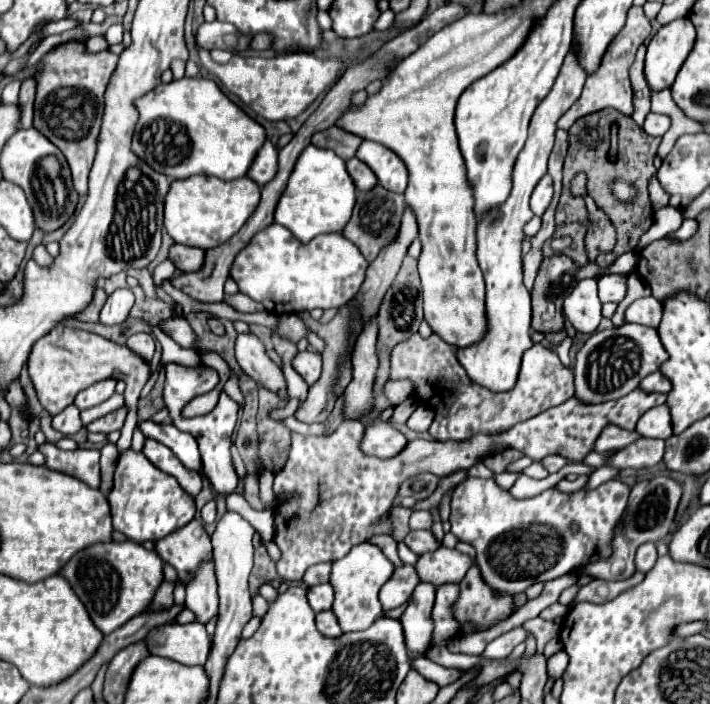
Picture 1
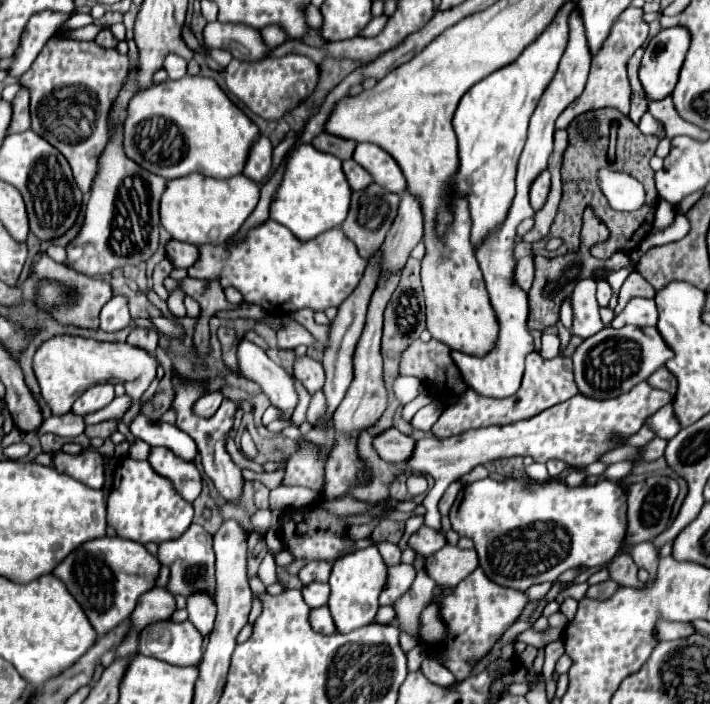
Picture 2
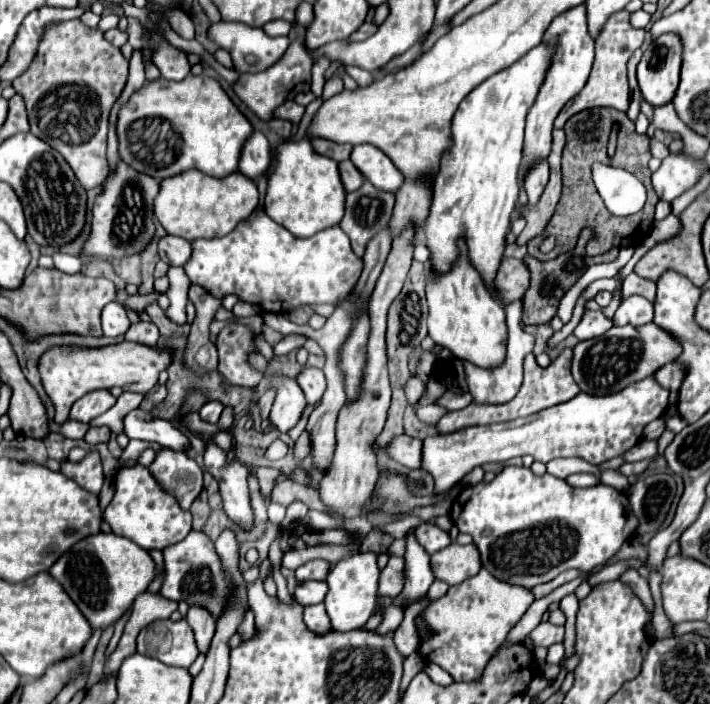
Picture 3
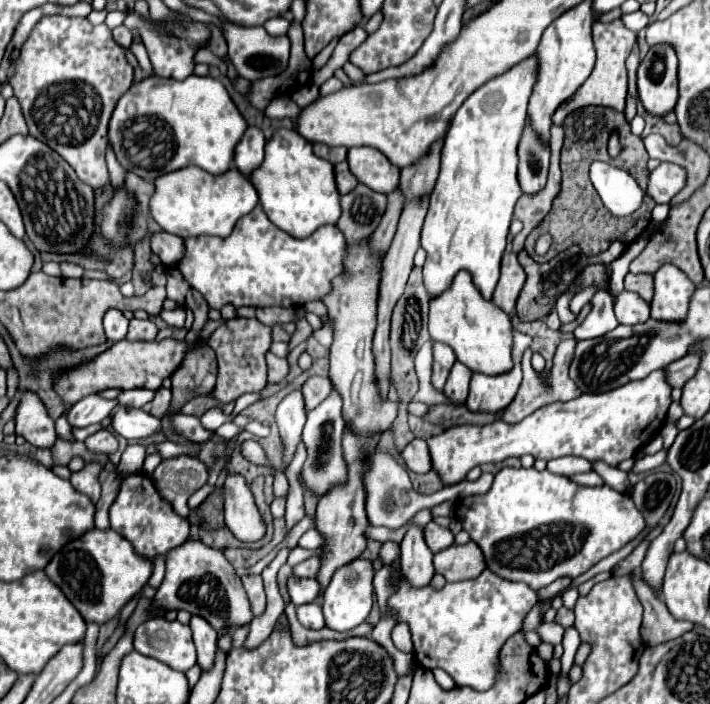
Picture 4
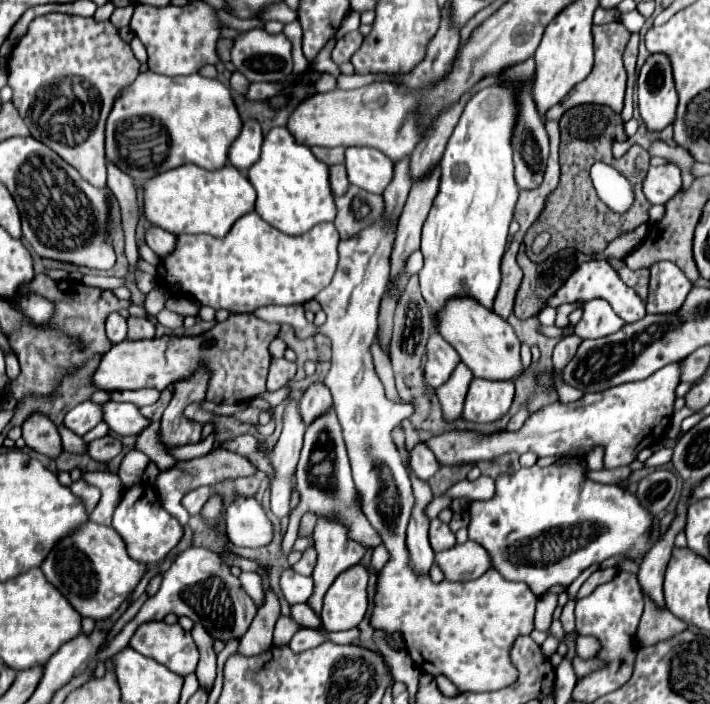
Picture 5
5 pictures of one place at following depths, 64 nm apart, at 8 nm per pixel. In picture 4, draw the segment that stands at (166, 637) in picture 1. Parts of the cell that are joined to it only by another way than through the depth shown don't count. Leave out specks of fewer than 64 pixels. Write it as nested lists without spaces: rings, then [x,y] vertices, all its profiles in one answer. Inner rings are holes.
[[[150,618],[138,626],[134,632],[134,650],[140,654],[152,656],[166,666],[178,670],[178,672],[188,672],[194,666],[194,642],[192,642],[192,632],[188,626],[180,624],[178,620],[168,622],[164,618]]]

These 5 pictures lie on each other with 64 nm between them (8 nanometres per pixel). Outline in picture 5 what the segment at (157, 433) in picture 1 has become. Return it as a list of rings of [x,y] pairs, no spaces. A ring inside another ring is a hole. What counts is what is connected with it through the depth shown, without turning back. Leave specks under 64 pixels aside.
[[[112,400],[102,404],[102,420],[120,436],[136,436],[150,424],[134,404],[120,404]]]

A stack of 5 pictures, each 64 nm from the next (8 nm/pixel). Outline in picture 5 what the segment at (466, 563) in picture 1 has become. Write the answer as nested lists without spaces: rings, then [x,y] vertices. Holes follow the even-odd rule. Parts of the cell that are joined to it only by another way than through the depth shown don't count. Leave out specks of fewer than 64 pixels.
[[[468,540],[466,544],[456,544],[450,550],[438,552],[436,562],[440,564],[446,580],[474,580],[492,568],[490,554],[478,544]]]

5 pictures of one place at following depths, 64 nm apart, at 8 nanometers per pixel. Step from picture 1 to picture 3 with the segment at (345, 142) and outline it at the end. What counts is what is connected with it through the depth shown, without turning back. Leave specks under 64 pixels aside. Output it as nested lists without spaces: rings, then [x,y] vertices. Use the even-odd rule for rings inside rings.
[[[320,138],[312,140],[312,146],[314,146],[314,150],[316,150],[318,154],[328,156],[328,158],[332,158],[332,160],[336,160],[336,162],[348,160],[350,150],[352,150],[350,144],[336,144],[336,142],[330,142],[330,140],[320,140]]]

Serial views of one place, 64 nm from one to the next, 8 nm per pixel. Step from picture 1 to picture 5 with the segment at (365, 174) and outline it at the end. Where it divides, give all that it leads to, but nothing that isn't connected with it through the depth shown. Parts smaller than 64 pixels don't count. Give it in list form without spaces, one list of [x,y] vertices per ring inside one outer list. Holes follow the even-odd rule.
[[[334,164],[330,166],[330,188],[334,192],[334,196],[342,196],[348,190],[350,182],[346,178],[346,168],[344,164]]]

